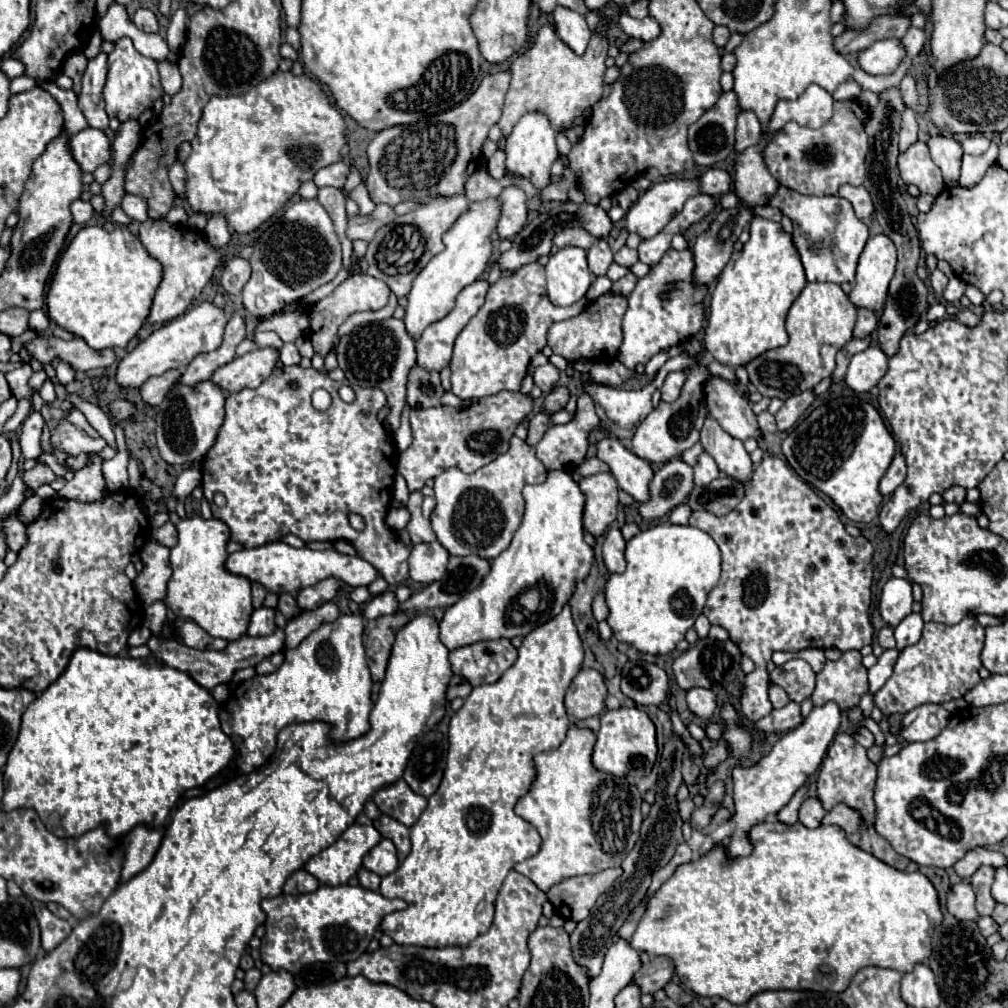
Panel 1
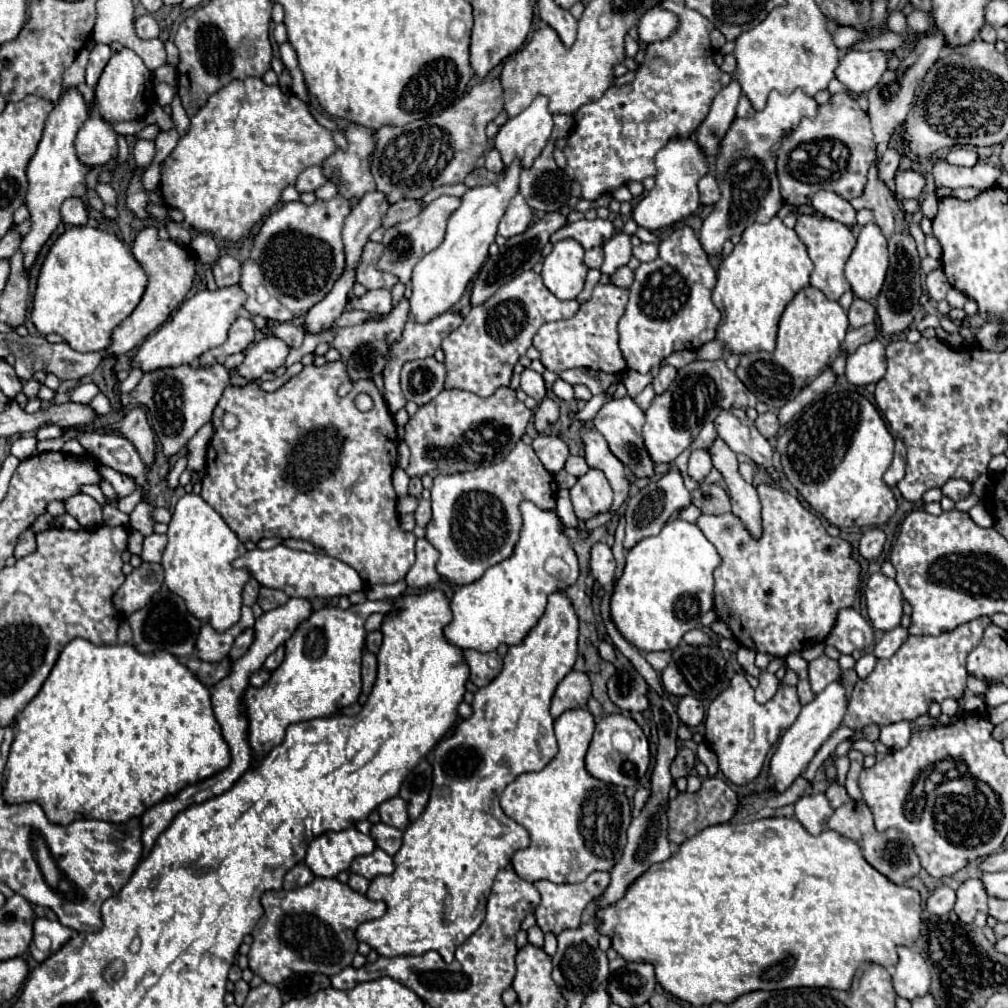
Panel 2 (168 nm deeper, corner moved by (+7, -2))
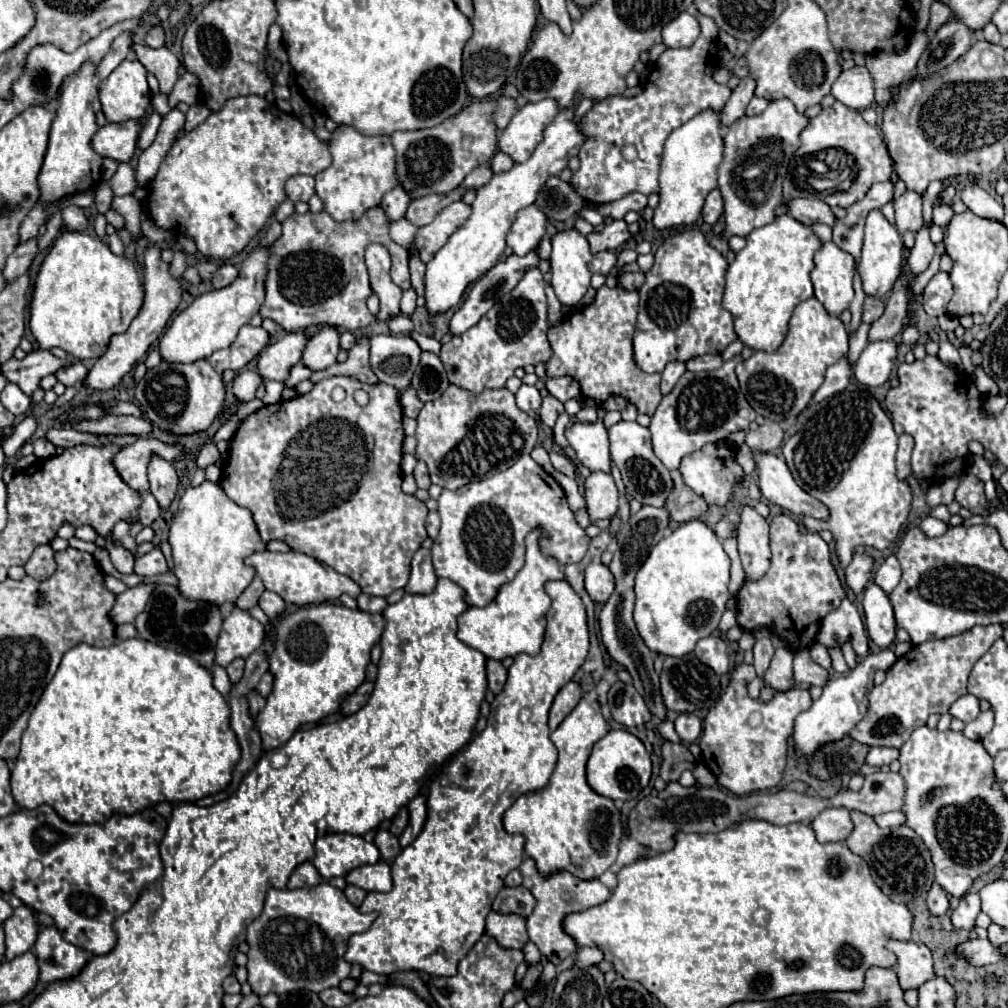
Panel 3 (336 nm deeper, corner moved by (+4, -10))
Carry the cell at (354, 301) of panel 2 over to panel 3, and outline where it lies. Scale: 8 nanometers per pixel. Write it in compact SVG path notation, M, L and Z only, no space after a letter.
M370 244L365 251L365 264L370 276L370 286L379 299L378 320L388 320L400 314L402 290L390 280L391 257L380 244Z

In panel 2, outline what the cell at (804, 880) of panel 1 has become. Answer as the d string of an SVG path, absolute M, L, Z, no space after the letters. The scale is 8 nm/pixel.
M761 818L761 820L755 820L755 822L747 822L747 824L717 824L717 826L709 826L709 828L701 830L695 838L683 842L681 848L679 848L679 852L673 854L669 860L665 860L665 862L661 862L661 864L653 864L641 878L635 880L635 884L627 890L627 894L625 894L623 900L619 900L617 904L613 904L613 906L609 906L609 908L605 908L605 910L599 910L597 916L603 920L603 926L599 928L601 934L611 936L613 948L617 950L619 956L623 956L627 962L649 962L649 964L653 964L657 982L665 988L665 992L677 997L679 1000L691 1002L693 1006L703 1006L703 1004L713 1004L713 1002L731 1004L731 1002L737 1000L739 996L743 996L743 994L747 994L747 992L753 992L753 990L783 990L783 988L803 988L803 986L807 986L807 988L835 988L835 990L847 990L847 988L851 986L853 974L855 974L855 970L859 968L859 964L863 964L863 962L875 962L875 964L881 964L883 968L895 966L895 964L897 964L897 952L895 952L895 948L899 948L899 946L907 946L907 948L909 948L909 946L915 944L915 940L917 940L917 936L919 936L919 928L921 928L921 896L919 896L919 892L917 892L915 888L901 886L901 884L893 884L887 876L881 876L881 872L877 872L877 870L861 856L859 846L857 846L853 840L841 836L841 834L835 832L835 830L825 830L825 832L821 832L819 836L813 836L813 834L809 834L809 832L799 824L797 818Z

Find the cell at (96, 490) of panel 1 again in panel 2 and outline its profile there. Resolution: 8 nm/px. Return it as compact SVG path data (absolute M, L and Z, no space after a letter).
M83 492L67 498L65 500L65 510L85 528L97 528L103 522L101 504L95 498L83 494Z

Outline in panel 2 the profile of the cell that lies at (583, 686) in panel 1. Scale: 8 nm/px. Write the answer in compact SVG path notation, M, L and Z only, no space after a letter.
M571 670L557 686L553 704L551 704L551 716L559 718L567 710L585 708L587 700L591 698L591 682L589 676L577 670Z

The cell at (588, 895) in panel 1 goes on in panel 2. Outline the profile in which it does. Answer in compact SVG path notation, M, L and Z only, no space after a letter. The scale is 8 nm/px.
M593 872L585 882L577 882L577 884L553 884L547 880L535 882L535 888L541 894L539 910L535 910L539 928L543 932L555 932L555 934L559 934L561 930L567 930L567 928L577 928L581 924L581 914L583 914L585 906L593 898L597 898L607 886L609 886L609 872Z

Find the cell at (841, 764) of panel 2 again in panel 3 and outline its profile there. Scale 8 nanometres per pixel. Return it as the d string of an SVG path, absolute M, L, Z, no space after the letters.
M826 808L820 812L812 824L816 832L816 838L820 842L838 842L846 840L852 832L852 820L850 820L850 810L846 808Z

